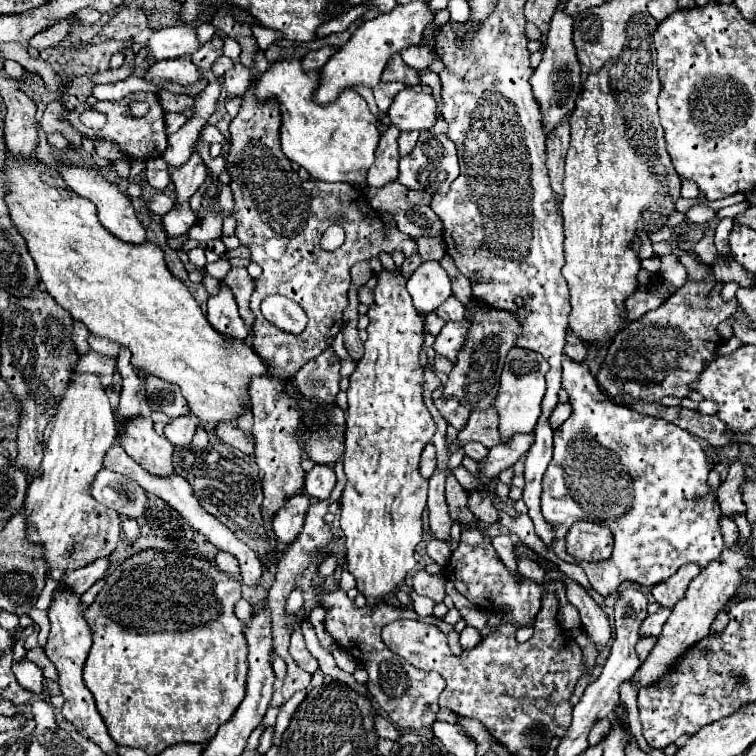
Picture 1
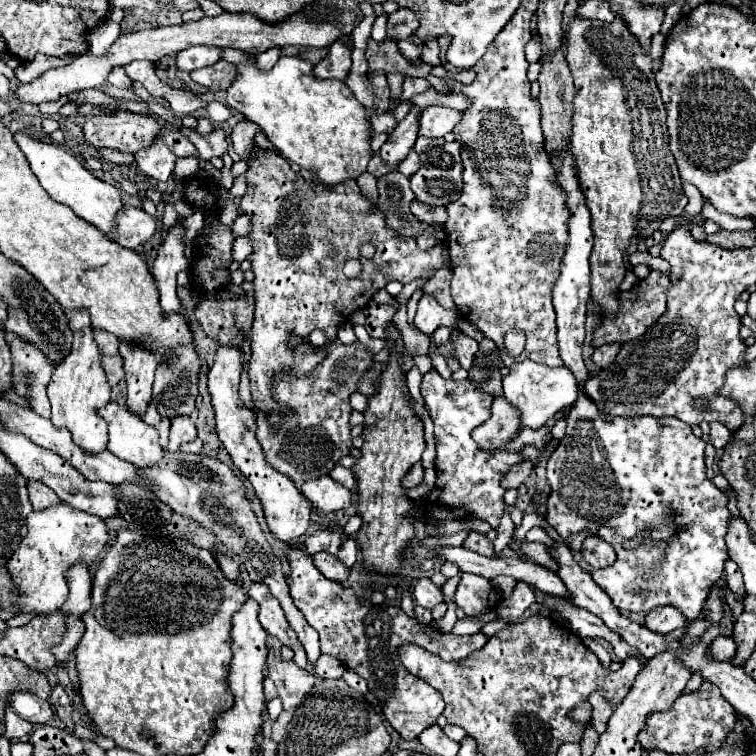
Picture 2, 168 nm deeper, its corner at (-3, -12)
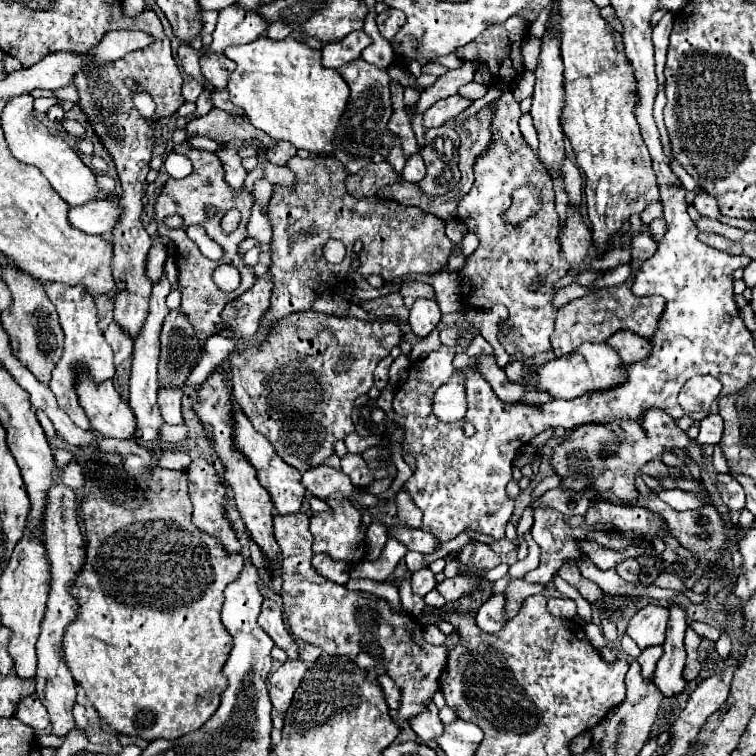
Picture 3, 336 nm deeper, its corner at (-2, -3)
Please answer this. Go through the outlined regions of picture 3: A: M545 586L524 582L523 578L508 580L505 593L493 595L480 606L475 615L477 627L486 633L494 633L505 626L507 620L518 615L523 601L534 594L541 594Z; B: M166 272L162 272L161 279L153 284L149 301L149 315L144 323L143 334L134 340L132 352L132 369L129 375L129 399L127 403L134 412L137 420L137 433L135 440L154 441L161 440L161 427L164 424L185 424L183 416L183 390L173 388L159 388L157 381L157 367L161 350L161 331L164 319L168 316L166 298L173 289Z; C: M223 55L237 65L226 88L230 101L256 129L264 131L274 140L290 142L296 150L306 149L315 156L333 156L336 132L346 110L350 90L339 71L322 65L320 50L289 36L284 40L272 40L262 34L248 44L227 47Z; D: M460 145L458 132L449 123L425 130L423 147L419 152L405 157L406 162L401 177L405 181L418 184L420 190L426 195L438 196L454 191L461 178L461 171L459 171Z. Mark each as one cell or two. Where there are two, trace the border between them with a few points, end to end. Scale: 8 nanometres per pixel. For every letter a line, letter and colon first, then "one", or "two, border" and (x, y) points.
A: two, border (505, 593), (503, 615), (507, 619)
B: two, border (159, 388), (159, 411), (165, 423)
C: one
D: two, border (419, 152), (418, 154), (424, 164), (424, 175), (418, 183)

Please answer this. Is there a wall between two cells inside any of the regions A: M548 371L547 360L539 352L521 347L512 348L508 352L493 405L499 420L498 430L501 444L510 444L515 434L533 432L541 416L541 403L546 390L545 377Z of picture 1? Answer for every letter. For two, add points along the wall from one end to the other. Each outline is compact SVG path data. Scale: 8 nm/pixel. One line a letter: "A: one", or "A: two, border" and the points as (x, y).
A: one

